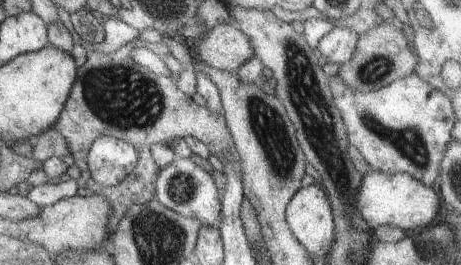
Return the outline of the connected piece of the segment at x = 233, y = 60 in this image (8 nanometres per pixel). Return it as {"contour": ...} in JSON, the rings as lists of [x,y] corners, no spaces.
{"contour":[[[227,23],[210,28],[200,41],[190,44],[192,53],[197,61],[220,71],[236,72],[238,68],[247,62],[254,54],[253,47],[244,32],[233,23]]]}

